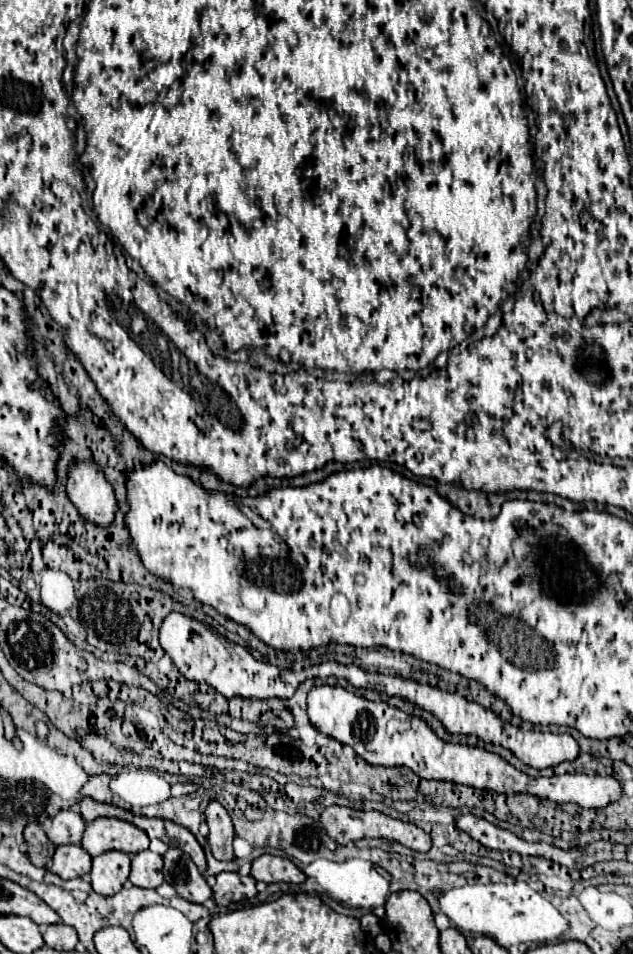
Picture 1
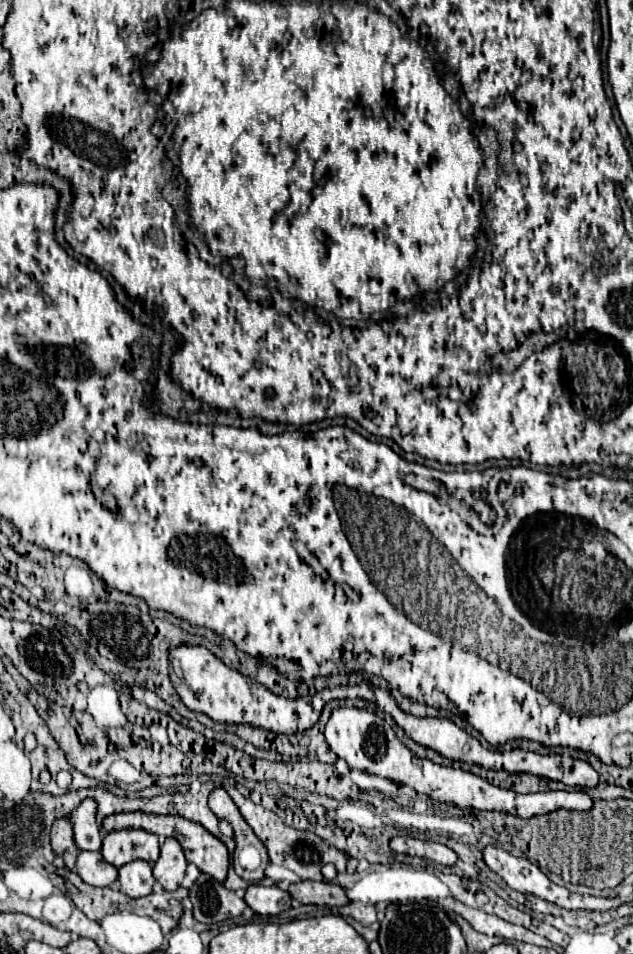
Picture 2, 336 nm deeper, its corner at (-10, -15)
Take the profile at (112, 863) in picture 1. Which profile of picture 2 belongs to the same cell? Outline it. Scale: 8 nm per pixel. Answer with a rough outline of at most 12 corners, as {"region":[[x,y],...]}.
{"region":[[132,860],[118,868],[120,890],[130,898],[148,896],[152,866]]}

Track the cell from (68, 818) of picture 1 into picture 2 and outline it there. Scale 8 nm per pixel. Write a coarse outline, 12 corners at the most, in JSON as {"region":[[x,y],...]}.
{"region":[[84,800],[72,814],[80,850],[100,850],[96,802]]}

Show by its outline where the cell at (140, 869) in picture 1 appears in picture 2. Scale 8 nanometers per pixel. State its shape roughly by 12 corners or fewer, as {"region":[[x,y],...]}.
{"region":[[166,838],[154,864],[164,890],[176,890],[186,874],[182,846]]}

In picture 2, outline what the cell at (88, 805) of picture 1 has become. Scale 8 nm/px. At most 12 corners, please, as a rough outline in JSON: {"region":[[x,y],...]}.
{"region":[[106,816],[106,832],[142,828],[182,844],[200,872],[226,880],[226,846],[182,816]]}

